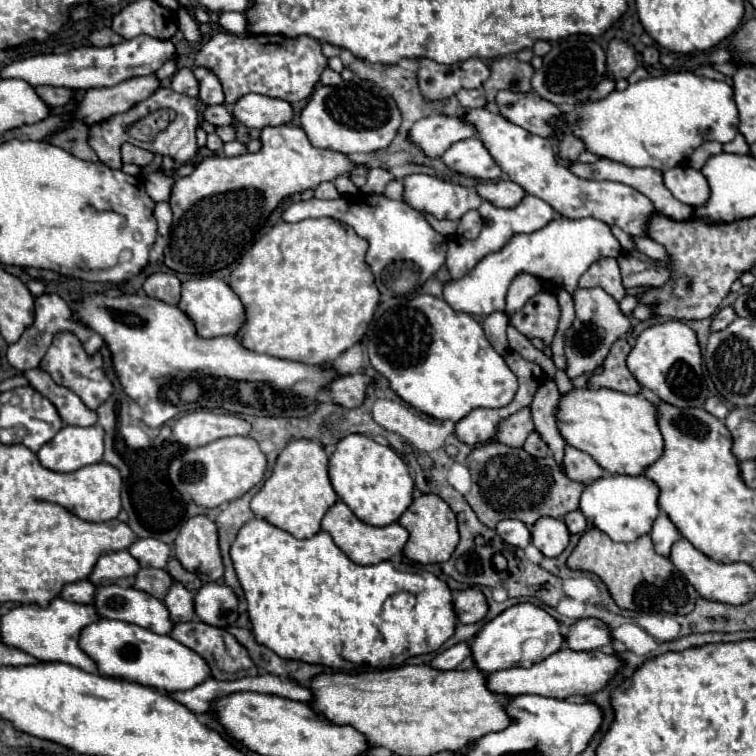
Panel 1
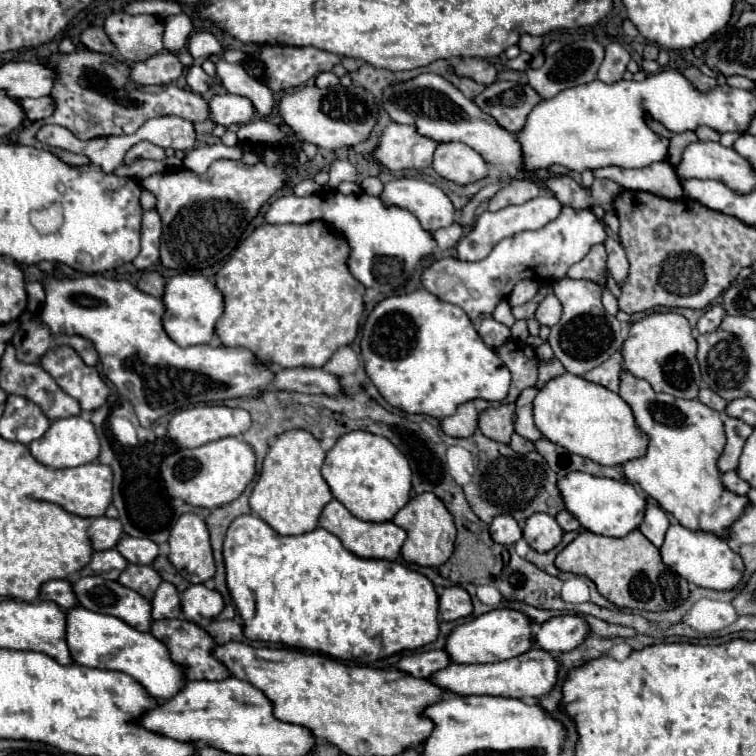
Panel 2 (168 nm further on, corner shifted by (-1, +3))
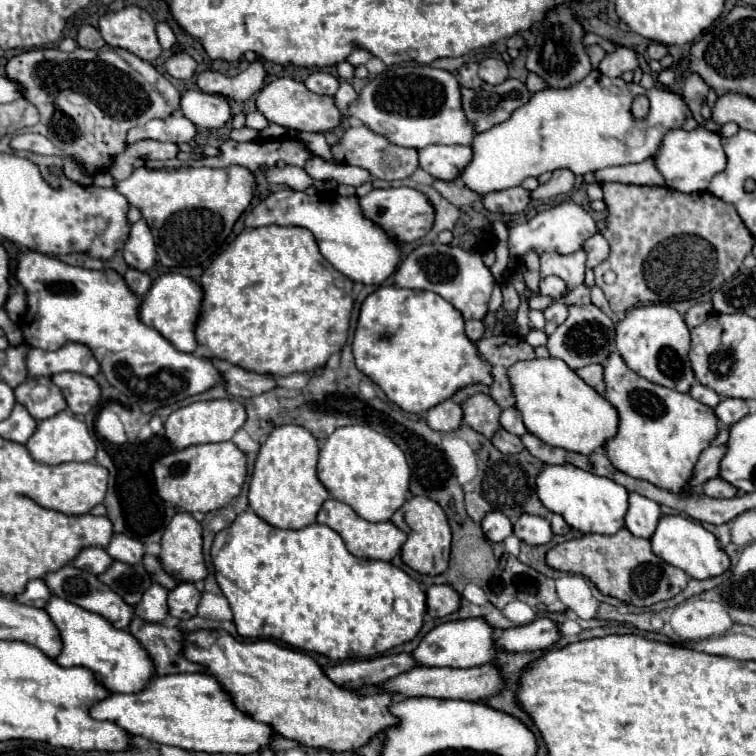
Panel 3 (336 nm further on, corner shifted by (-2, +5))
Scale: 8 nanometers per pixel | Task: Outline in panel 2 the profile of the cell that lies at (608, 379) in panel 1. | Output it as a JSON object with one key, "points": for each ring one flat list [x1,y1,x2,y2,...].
{"points":[[621,353,611,355,603,365,597,365,595,369,587,371,583,377,591,383,603,385,609,391,619,391,619,373,621,373]]}

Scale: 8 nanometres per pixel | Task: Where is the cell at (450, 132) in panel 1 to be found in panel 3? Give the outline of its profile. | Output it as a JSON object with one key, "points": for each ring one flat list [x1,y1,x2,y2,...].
{"points":[[366,125,348,127,348,129,344,131,344,137,340,139,340,143,336,143,336,145,332,147,332,153,334,153,334,159,336,159,338,163,362,167,362,169,366,169,372,177,388,179,388,181,392,181,392,179,406,179,406,177,410,177,410,175,420,167,420,165,418,165,418,151,416,151,416,149,394,145,394,143,390,143,384,135,374,133,374,131,368,129]]}

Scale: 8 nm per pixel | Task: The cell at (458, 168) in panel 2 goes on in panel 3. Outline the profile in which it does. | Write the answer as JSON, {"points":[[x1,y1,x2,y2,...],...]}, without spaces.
{"points":[[428,145,420,155,420,167,432,177,454,181,472,161,472,147,466,145]]}

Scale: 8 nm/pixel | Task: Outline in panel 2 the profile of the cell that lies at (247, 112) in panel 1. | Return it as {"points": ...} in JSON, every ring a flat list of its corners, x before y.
{"points":[[223,93,223,95,215,95,209,101,209,117,217,125,229,127,229,125,249,123,253,113,255,113,253,103,241,95]]}

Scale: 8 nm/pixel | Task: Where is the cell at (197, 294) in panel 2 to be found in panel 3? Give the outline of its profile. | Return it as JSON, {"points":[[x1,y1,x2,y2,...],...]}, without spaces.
{"points":[[166,273,152,285,148,295,144,295,138,315,140,315,140,321,144,321,148,327,154,327,156,331,160,331,176,349,192,353,198,347,194,329,200,321,202,301,204,301,204,291,198,281,194,281,182,273]]}

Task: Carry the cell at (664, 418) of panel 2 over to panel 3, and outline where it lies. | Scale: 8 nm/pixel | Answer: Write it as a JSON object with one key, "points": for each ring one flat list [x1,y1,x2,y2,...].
{"points":[[616,351,604,365,604,379,606,399,620,413,618,435,606,443,612,465,634,479,650,481,674,495,684,495,694,477,700,453,718,435,718,417,714,409,692,399,688,393,672,391,638,377]]}

